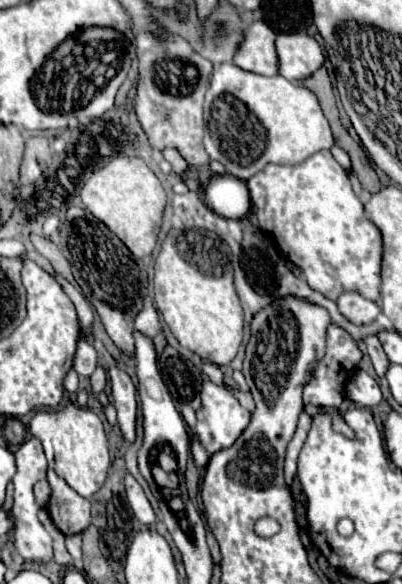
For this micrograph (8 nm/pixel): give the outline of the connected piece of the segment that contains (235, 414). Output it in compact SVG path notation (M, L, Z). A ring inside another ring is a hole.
M209 380L203 382L201 402L203 402L203 406L197 410L197 426L193 432L195 432L195 436L199 436L207 454L213 456L215 452L219 452L223 448L229 448L239 438L239 434L249 424L249 412L237 402L237 398L231 392L227 392L223 386L217 386Z

